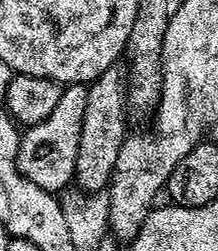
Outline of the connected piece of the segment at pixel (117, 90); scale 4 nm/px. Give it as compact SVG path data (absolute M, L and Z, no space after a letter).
M119 65L107 68L99 78L88 86L87 106L83 113L79 135L79 148L76 154L76 186L86 193L102 192L113 176L115 160L127 134L128 88L127 75Z

